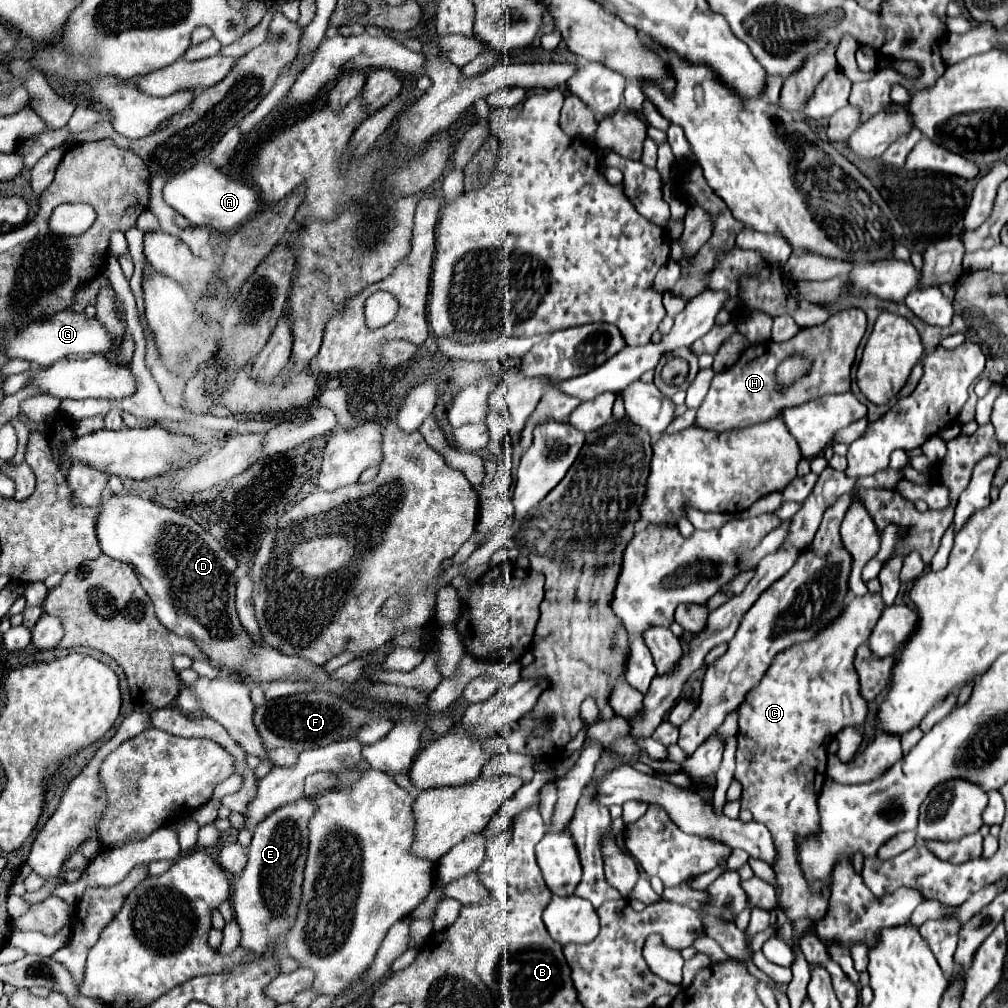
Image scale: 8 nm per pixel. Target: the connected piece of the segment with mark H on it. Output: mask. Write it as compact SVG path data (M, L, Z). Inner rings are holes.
M846 309L828 317L822 325L800 331L790 341L768 341L748 347L730 369L714 375L712 387L696 413L694 425L714 431L744 429L780 415L786 407L808 403L826 393L850 391L850 369L856 357L858 341L862 341L866 327L867 317L862 309ZM792 349L800 349L800 353L812 361L810 369L790 385L776 385L776 367L784 359L792 357Z

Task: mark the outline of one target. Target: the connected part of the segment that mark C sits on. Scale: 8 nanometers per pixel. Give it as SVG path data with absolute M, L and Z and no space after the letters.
M866 593L864 597L854 597L846 607L844 615L816 635L816 639L808 639L808 643L796 643L796 647L788 647L788 651L780 651L776 659L772 659L768 671L760 679L760 683L748 691L744 703L738 707L738 749L736 749L736 779L742 783L742 807L750 809L754 821L766 825L776 841L780 851L778 863L774 865L778 885L782 887L780 905L794 921L798 917L820 919L828 911L828 889L820 883L820 889L808 887L808 881L800 873L800 865L796 859L796 833L816 831L820 827L818 815L818 797L826 779L826 759L828 745L834 741L836 733L846 725L862 725L868 713L866 701L860 697L858 675L854 669L854 653L856 649L868 641L878 617L884 611L884 601L880 593Z

